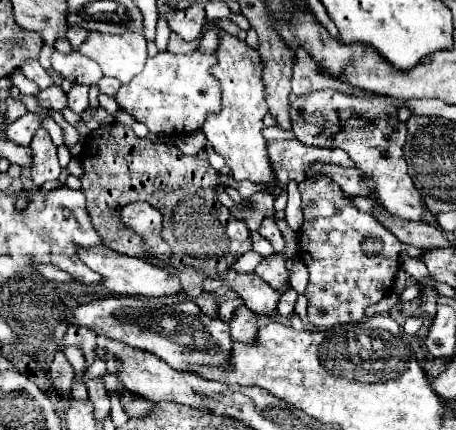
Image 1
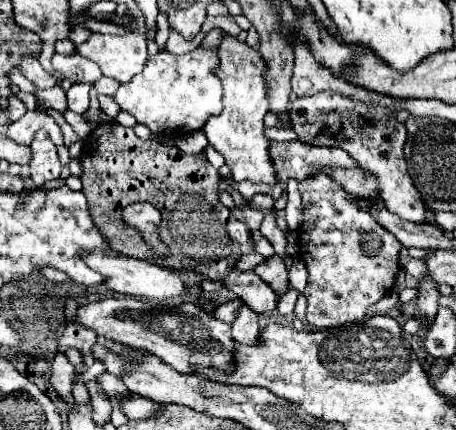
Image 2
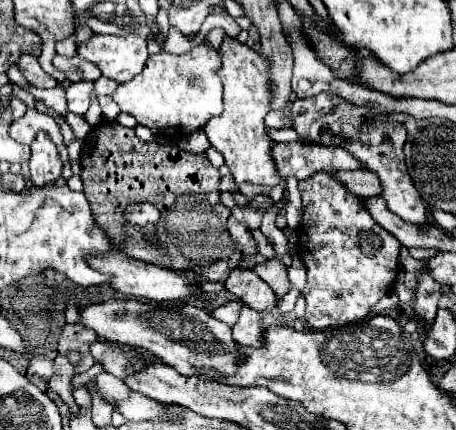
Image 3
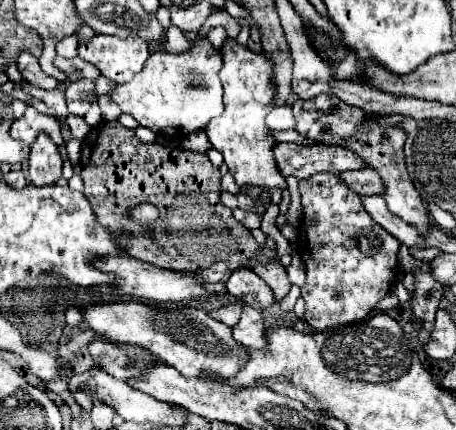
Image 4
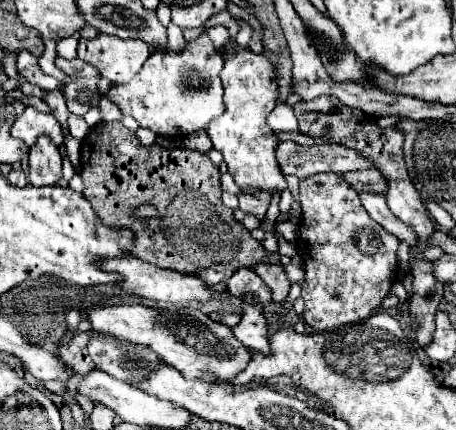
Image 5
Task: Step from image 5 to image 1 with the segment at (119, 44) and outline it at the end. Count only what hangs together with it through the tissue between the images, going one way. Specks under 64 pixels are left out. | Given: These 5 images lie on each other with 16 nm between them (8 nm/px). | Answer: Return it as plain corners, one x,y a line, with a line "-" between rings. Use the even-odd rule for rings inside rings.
90,32
88,40
80,44
80,54
98,62
104,76
112,76
122,84
140,74
148,58
146,38
136,32
128,32
128,36

